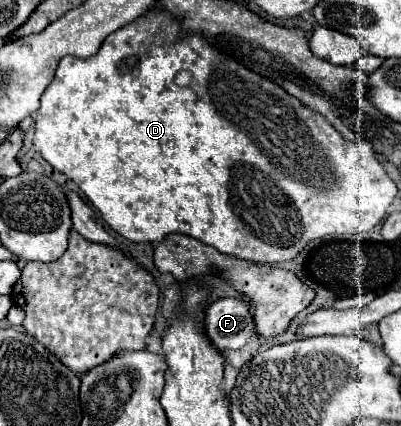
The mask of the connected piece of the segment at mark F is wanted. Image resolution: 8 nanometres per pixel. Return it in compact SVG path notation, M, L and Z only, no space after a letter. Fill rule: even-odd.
M223 297L205 309L203 331L219 351L245 347L253 329L253 315L241 299Z

